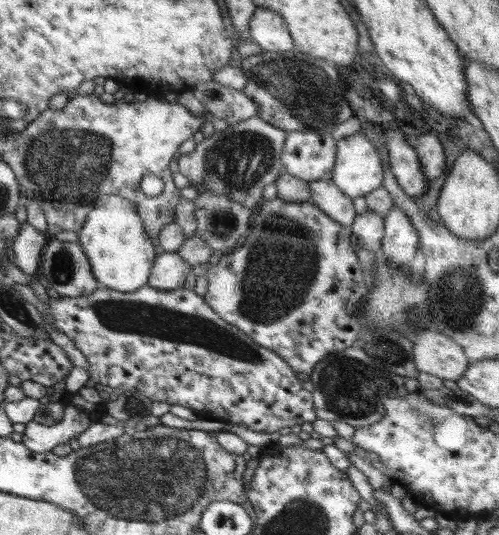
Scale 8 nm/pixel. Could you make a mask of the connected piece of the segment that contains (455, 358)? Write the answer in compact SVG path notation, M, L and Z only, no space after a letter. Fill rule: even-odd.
M423 328L411 341L414 344L413 360L421 372L433 374L443 381L456 381L469 368L463 347L444 334Z

